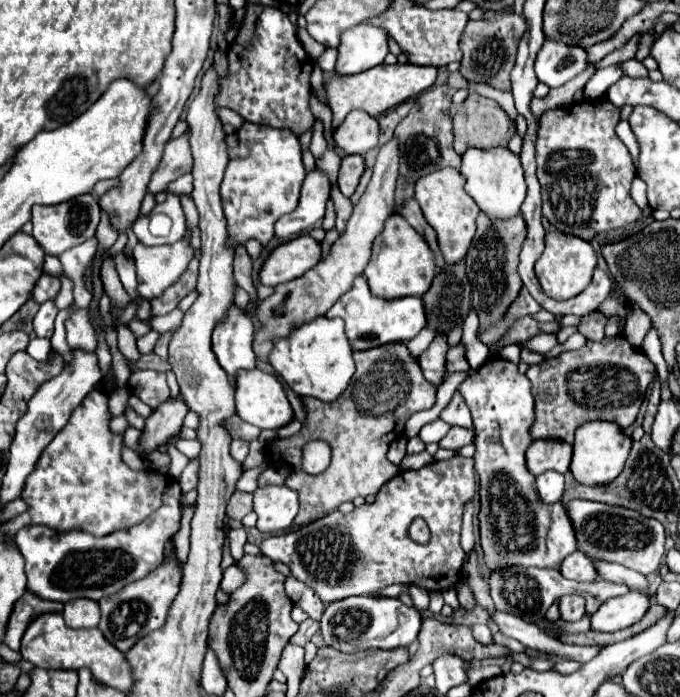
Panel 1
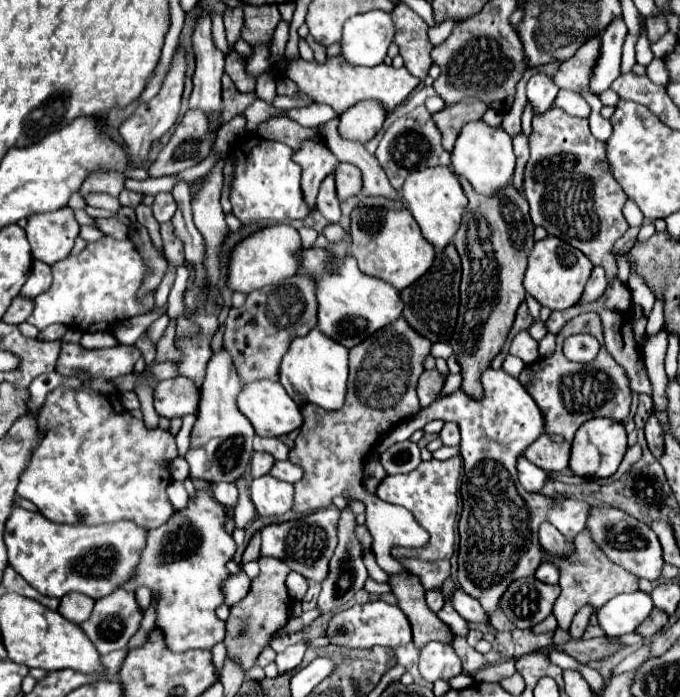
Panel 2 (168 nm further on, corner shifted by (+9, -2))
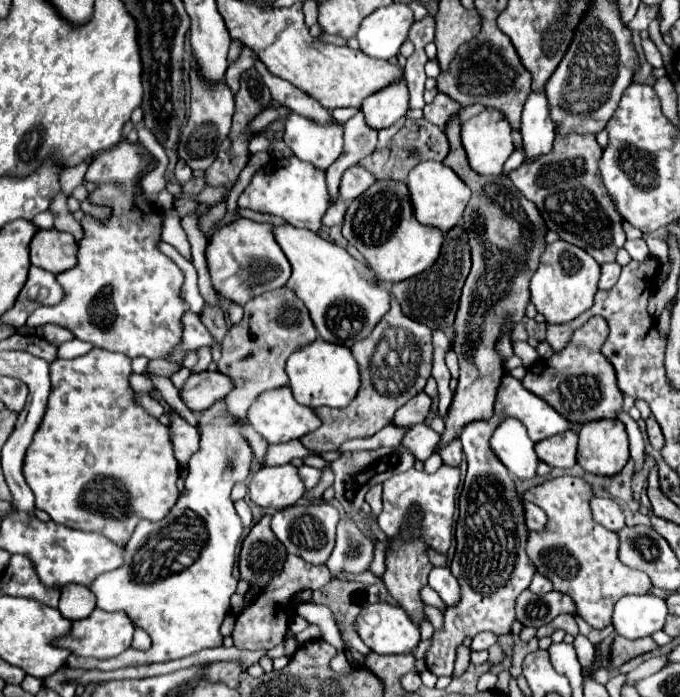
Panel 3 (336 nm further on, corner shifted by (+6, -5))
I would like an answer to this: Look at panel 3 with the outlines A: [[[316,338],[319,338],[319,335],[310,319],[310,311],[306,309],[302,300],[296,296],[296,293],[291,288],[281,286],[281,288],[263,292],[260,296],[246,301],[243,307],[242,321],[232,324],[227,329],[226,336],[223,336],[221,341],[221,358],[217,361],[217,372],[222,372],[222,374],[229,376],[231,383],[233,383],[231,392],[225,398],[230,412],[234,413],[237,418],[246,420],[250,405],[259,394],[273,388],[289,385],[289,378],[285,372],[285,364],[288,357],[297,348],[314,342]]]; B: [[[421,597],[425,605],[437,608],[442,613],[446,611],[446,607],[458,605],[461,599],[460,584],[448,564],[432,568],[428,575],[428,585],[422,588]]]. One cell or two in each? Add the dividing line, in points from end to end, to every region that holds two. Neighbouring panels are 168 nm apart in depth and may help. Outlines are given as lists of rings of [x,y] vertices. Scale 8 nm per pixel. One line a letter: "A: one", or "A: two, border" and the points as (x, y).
A: one
B: two, border (428, 585), (437, 595), (447, 606)

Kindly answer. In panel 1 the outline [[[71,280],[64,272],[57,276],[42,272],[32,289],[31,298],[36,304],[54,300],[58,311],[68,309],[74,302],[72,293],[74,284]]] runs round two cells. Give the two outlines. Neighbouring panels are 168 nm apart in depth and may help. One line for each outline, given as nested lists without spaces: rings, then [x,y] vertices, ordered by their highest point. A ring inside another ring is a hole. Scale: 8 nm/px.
[[[42,272],[32,289],[31,298],[36,301],[36,304],[55,299],[61,288],[60,282],[60,275],[52,276],[49,273]]]
[[[62,272],[60,275],[60,283],[61,283],[61,288],[60,291],[58,293],[58,295],[56,295],[55,299],[53,299],[55,301],[55,306],[56,308],[59,310],[65,310],[68,309],[70,307],[70,305],[73,304],[74,302],[74,294],[72,293],[72,287],[74,287],[72,281],[72,279],[70,279],[66,273]]]

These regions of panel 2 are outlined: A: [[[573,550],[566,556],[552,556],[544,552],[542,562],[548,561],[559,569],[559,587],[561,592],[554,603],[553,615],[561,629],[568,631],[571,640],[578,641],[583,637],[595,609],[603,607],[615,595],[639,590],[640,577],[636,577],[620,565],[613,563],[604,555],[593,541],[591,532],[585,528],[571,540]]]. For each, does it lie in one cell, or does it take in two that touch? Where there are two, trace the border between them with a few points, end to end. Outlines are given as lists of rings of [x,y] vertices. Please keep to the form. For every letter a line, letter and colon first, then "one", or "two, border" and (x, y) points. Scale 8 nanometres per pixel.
A: two, border (594, 609), (591, 605), (584, 605), (573, 616), (567, 628), (568, 630)

